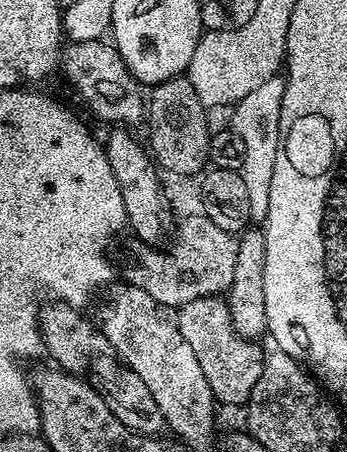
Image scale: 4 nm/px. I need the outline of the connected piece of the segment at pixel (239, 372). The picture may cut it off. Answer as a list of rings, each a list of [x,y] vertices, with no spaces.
[[[205,297],[197,300],[195,303],[187,303],[184,307],[178,309],[177,325],[180,327],[180,333],[183,338],[187,339],[187,344],[191,346],[191,350],[195,351],[195,356],[199,364],[203,368],[203,374],[207,377],[207,382],[211,386],[214,399],[221,405],[229,404],[231,406],[242,407],[246,405],[251,398],[252,390],[259,381],[259,377],[263,372],[266,353],[260,348],[260,343],[252,341],[243,341],[240,337],[233,334],[225,336],[225,328],[227,332],[227,306],[224,301],[217,298]]]

